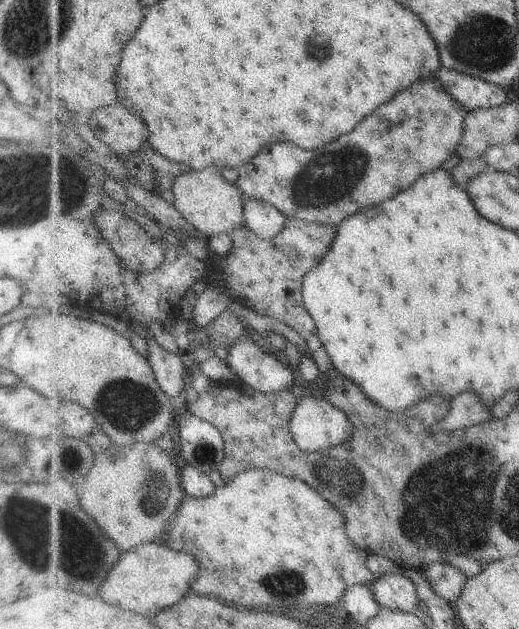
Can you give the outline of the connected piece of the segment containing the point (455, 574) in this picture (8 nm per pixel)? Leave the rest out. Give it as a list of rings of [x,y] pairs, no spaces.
[[[434,564],[425,574],[433,582],[433,588],[437,588],[437,592],[453,604],[461,598],[465,592],[465,586],[471,580],[467,572],[463,572],[459,566],[453,566],[453,564]]]

